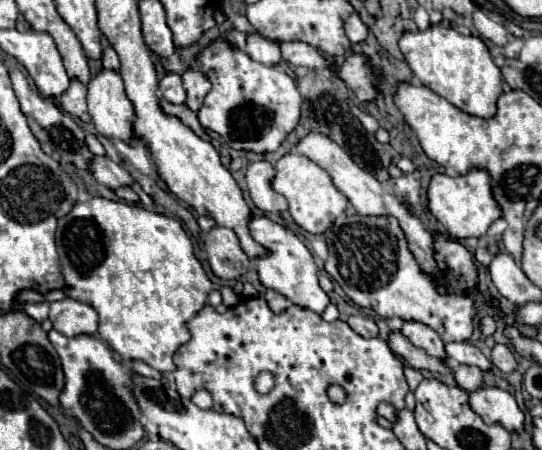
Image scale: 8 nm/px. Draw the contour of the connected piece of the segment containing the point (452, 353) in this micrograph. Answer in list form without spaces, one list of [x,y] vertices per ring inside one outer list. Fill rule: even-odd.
[[[446,343],[446,353],[450,359],[460,361],[460,363],[472,363],[480,367],[482,371],[492,369],[492,363],[482,355],[482,351],[470,343]]]

